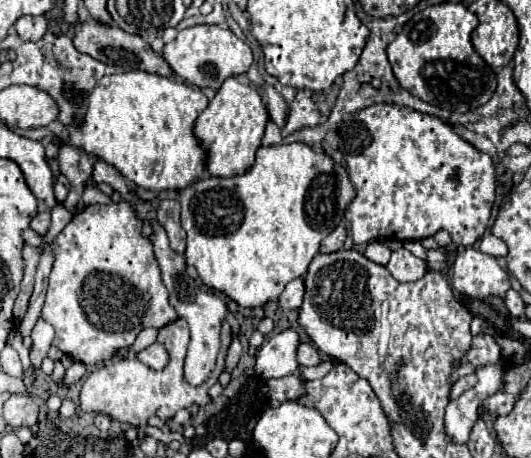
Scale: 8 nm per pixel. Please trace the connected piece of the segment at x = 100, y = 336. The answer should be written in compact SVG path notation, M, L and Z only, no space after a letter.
M92 204L78 212L70 224L52 242L56 260L50 272L50 286L42 308L42 318L56 330L54 346L86 366L106 362L118 348L134 344L142 328L162 328L178 318L168 302L168 290L162 284L160 268L154 258L154 248L142 236L142 220L134 216L130 204Z

